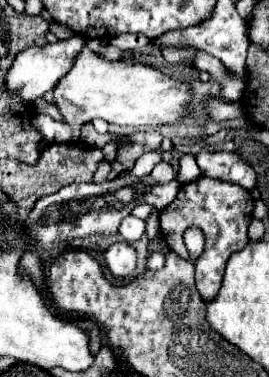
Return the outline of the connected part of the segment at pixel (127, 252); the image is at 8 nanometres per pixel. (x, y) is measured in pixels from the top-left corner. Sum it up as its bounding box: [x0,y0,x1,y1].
[106,242,136,276]

